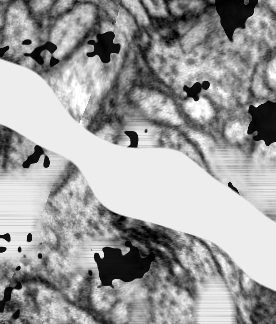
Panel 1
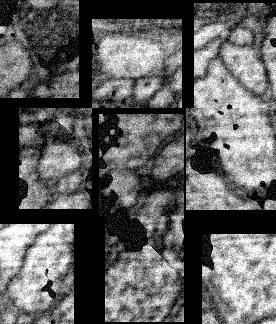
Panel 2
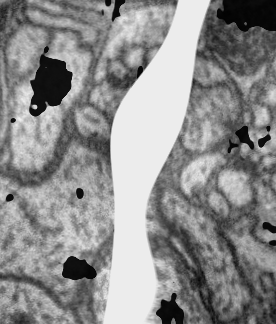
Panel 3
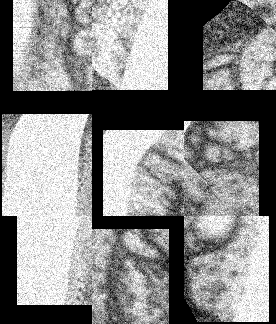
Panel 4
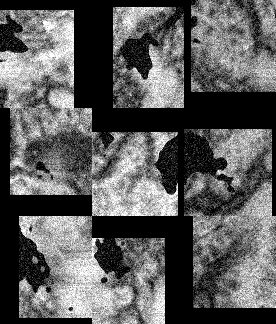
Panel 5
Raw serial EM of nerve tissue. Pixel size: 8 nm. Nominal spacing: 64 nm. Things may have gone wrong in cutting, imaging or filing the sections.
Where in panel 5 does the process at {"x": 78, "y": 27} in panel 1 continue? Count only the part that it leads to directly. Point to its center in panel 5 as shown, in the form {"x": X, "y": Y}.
{"x": 155, "y": 102}

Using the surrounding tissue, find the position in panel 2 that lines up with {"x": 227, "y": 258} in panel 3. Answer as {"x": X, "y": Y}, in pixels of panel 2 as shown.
{"x": 32, "y": 248}

